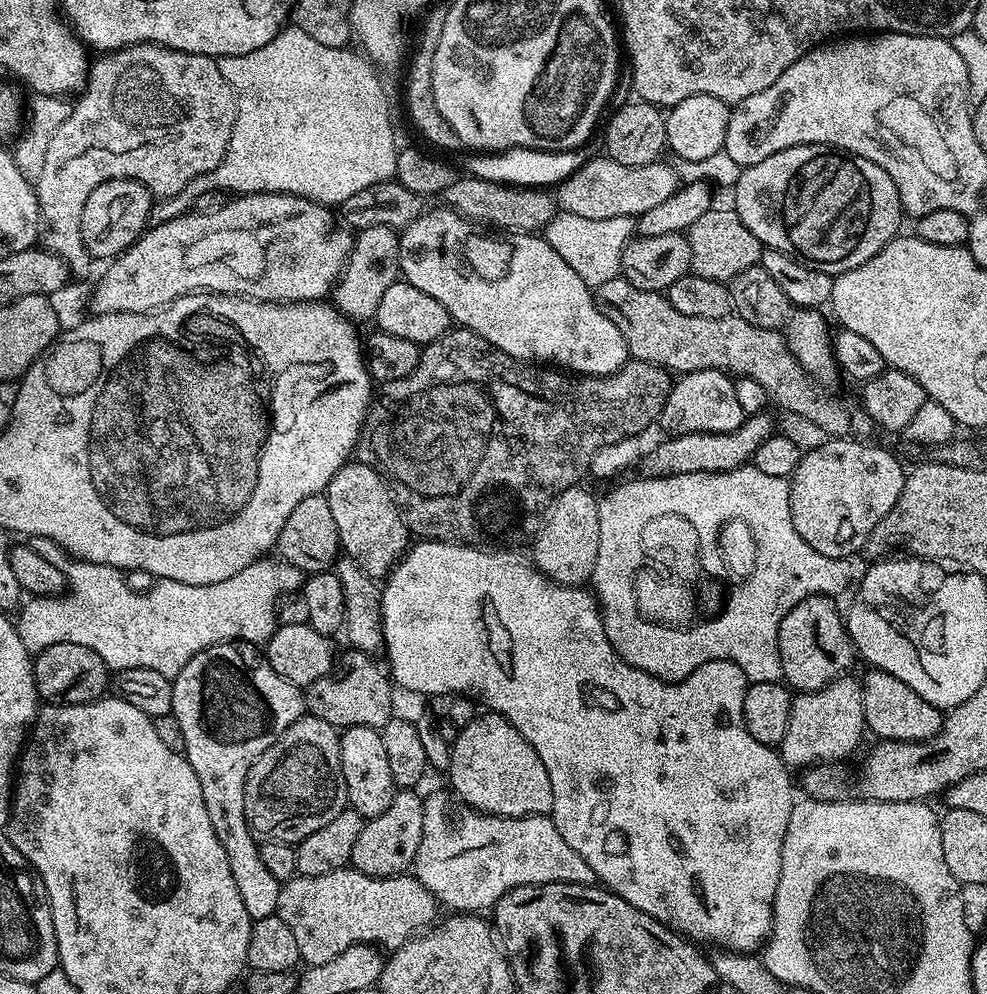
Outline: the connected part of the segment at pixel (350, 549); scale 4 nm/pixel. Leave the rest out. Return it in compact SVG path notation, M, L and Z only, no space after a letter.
M349 462L340 467L338 474L334 474L334 478L330 478L326 495L334 517L334 526L338 526L338 538L343 555L354 558L358 562L358 566L362 566L362 570L366 570L366 574L370 574L370 578L374 578L377 582L383 581L410 547L410 533L404 525L400 509L392 500L388 485L368 464Z

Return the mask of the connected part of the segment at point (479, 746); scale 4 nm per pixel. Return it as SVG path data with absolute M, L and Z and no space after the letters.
M499 712L477 714L474 722L457 731L456 740L451 745L450 766L446 776L452 783L451 791L469 808L487 812L489 816L542 816L551 813L554 790L550 786L550 774L546 766L542 766L542 758L538 758L534 746L530 746L530 742L526 742L526 738L522 738L522 734L518 734L512 723Z

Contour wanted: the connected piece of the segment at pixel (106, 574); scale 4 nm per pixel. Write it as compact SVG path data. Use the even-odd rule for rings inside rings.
M33 536L30 546L34 554L46 558L50 566L58 566L58 570L62 570L66 591L59 596L33 596L20 604L14 623L18 638L22 638L22 646L26 646L29 654L41 652L62 642L86 646L86 650L94 650L94 654L98 654L98 658L102 658L104 665L113 673L141 668L158 670L158 674L175 678L186 666L186 662L190 662L190 658L215 644L245 640L248 644L263 645L277 630L276 607L280 604L280 595L283 592L299 593L306 579L305 573L299 572L292 564L261 558L246 566L246 570L238 570L238 574L226 578L226 582L214 582L210 586L190 586L186 582L157 579L151 592L145 594L136 592L126 583L125 573L121 569L81 560L65 552L50 538Z

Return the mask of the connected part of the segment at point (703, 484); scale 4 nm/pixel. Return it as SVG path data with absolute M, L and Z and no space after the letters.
M745 466L745 467L743 467L743 468L735 468L735 469L734 469L734 470L730 470L730 471L729 471L729 472L699 472L699 473L698 473L698 474L678 474L678 475L677 475L677 476L662 476L662 477L659 477L659 478L652 478L652 479L648 479L648 478L639 478L639 479L640 479L640 480L632 480L632 481L630 481L630 482L629 482L629 484L628 484L628 485L624 485L624 484L620 484L620 483L617 483L617 484L616 484L616 485L615 485L615 486L612 486L612 487L616 487L616 486L617 486L617 488L612 488L612 489L610 489L610 490L609 490L609 492L608 492L608 501L606 501L606 502L605 502L605 501L603 501L603 502L600 502L600 503L598 503L598 538L599 538L599 539L600 539L600 541L599 541L599 542L598 542L598 558L597 558L597 559L596 559L596 561L595 561L595 562L594 562L594 574L593 574L593 575L592 575L592 578L591 578L591 581L590 581L590 588L591 588L591 591L592 591L592 592L593 592L593 593L594 593L594 595L595 595L595 598L596 598L596 602L597 602L597 605L598 605L598 607L599 607L599 609L600 609L600 617L601 617L601 618L602 618L602 622L603 622L603 623L604 623L604 629L605 629L605 630L606 630L606 638L610 638L610 646L614 646L614 650L615 650L615 651L616 651L616 653L618 653L618 654L619 654L619 655L620 655L620 656L621 656L621 658L622 658L622 659L623 659L623 660L625 660L625 662L626 662L626 663L627 663L627 664L629 664L629 665L630 665L630 666L634 666L634 667L635 667L635 668L637 668L637 669L638 669L638 670L646 670L646 674L650 674L650 675L651 675L651 676L653 676L653 677L654 677L654 678L658 678L658 679L659 679L659 680L664 680L664 679L665 679L665 678L667 678L667 676L668 676L668 666L670 666L670 664L674 664L674 666L672 666L672 676L676 676L676 677L678 677L678 672L676 672L676 670L678 670L678 660L670 660L670 654L678 654L678 640L676 640L676 638L678 638L678 636L676 636L676 634L678 634L678 630L666 630L666 629L665 629L665 628L662 628L662 627L659 627L659 626L654 626L654 622L644 622L644 621L643 621L643 619L642 619L642 618L641 618L641 616L640 616L640 613L639 613L639 611L638 611L638 609L637 609L637 606L636 606L636 604L634 604L634 603L633 603L633 600L632 600L632 599L631 599L631 598L630 598L630 570L635 570L635 568L636 568L636 562L637 562L637 561L638 561L638 560L639 560L639 554L641 554L641 547L639 547L639 546L638 546L638 545L640 545L640 541L639 541L639 538L640 538L640 535L641 535L641 534L642 534L642 533L643 533L643 528L644 528L644 527L645 527L645 526L646 526L646 522L649 522L649 521L651 521L651 519L652 519L652 518L653 518L653 517L656 517L656 516L657 516L657 515L658 515L658 514L661 514L661 513L670 513L670 512L673 512L673 511L674 511L674 510L675 510L675 511L676 511L676 512L677 512L677 513L683 513L683 517L684 517L684 518L686 518L686 520L687 520L687 521L688 521L688 522L690 522L690 523L691 523L691 525L693 525L693 526L694 526L694 528L695 528L695 529L697 529L697 530L698 530L698 531L699 531L699 537L700 537L700 539L701 539L701 541L702 541L702 542L704 542L704 543L705 543L705 544L706 544L706 546L711 546L711 545L713 545L713 537L714 537L714 534L715 534L715 533L717 533L717 529L718 529L718 528L719 528L719 527L720 527L720 525L721 525L721 521L727 521L727 520L741 520L741 519L748 519L748 520L749 520L749 523L750 523L750 524L752 524L752 529L753 529L753 530L755 530L755 532L756 532L756 540L760 540L760 564L756 564L756 576L752 576L752 584L748 584L748 588L744 588L744 592L740 592L740 597L738 597L738 602L737 602L737 603L736 603L736 604L737 604L737 605L738 605L738 606L741 606L741 608L746 608L746 607L747 607L747 606L750 606L750 612L744 612L744 628L730 628L730 622L728 622L728 628L720 628L720 634L722 634L722 636L736 636L736 638L738 638L738 640L744 640L744 642L738 642L738 646L742 646L742 648L738 648L738 650L736 650L736 652L744 652L744 658L742 658L742 660L739 660L739 661L738 661L738 662L742 662L742 667L741 667L741 670L743 670L743 671L744 671L744 673L745 673L745 674L746 674L746 678L747 678L747 679L748 679L748 683L749 683L749 684L757 684L757 683L758 683L758 682L777 682L777 681L779 681L779 680L780 680L780 679L781 679L781 675L780 675L780 655L779 655L779 654L778 654L778 626L779 626L779 625L780 625L780 623L781 623L781 622L782 622L782 618L786 618L786 614L787 614L787 613L788 613L788 612L789 612L789 611L790 611L790 610L794 610L794 606L798 606L798 602L802 602L802 601L803 601L803 600L805 600L805 599L806 599L806 598L807 598L807 597L808 597L808 596L831 596L831 597L833 597L833 598L836 598L836 597L839 597L839 595L838 595L838 594L839 594L839 592L844 592L844 591L846 591L846 590L847 590L847 588L848 588L848 583L850 583L850 584L849 584L849 588L850 588L850 585L851 585L851 584L852 584L852 583L853 583L853 580L852 580L852 563L853 563L853 561L852 561L852 560L851 560L851 559L848 559L848 558L826 558L826 554L818 554L818 550L814 550L814 546L810 546L810 545L809 545L809 544L808 544L808 543L807 543L807 542L805 542L805 541L804 541L804 539L803 539L803 538L802 538L802 534L798 534L798 530L794 530L794 522L793 522L793 521L792 521L792 519L791 519L791 518L790 518L790 486L789 486L789 485L788 485L788 480L787 480L787 479L785 479L785 478L774 478L774 477L773 477L773 476L771 476L771 475L770 475L770 474L762 474L762 470L758 470L758 469L757 469L757 468L753 468L753 467L751 467L751 466Z

